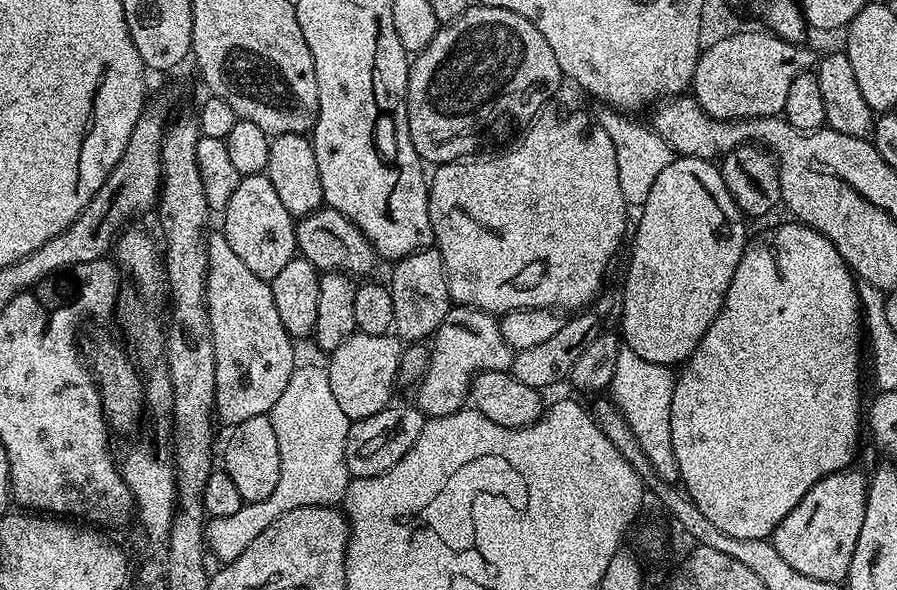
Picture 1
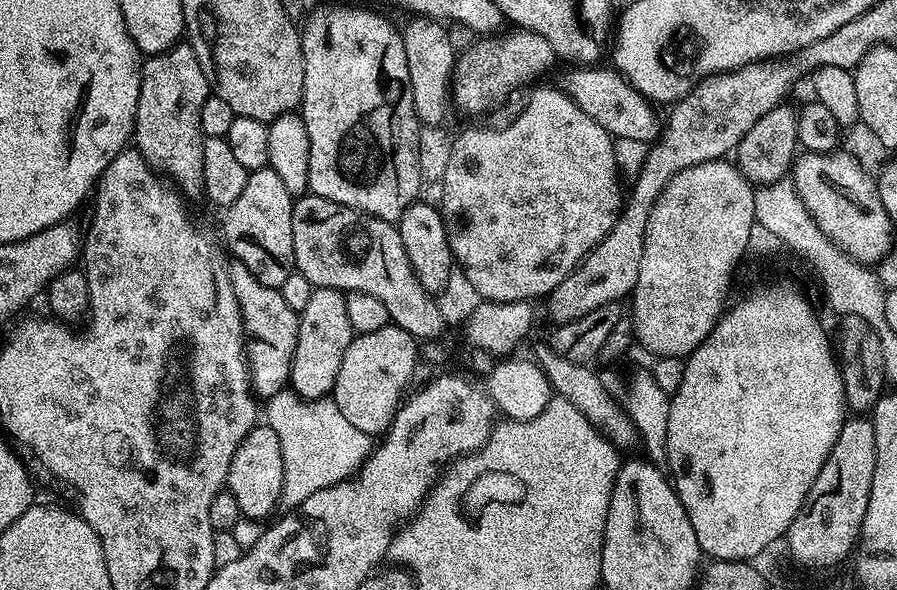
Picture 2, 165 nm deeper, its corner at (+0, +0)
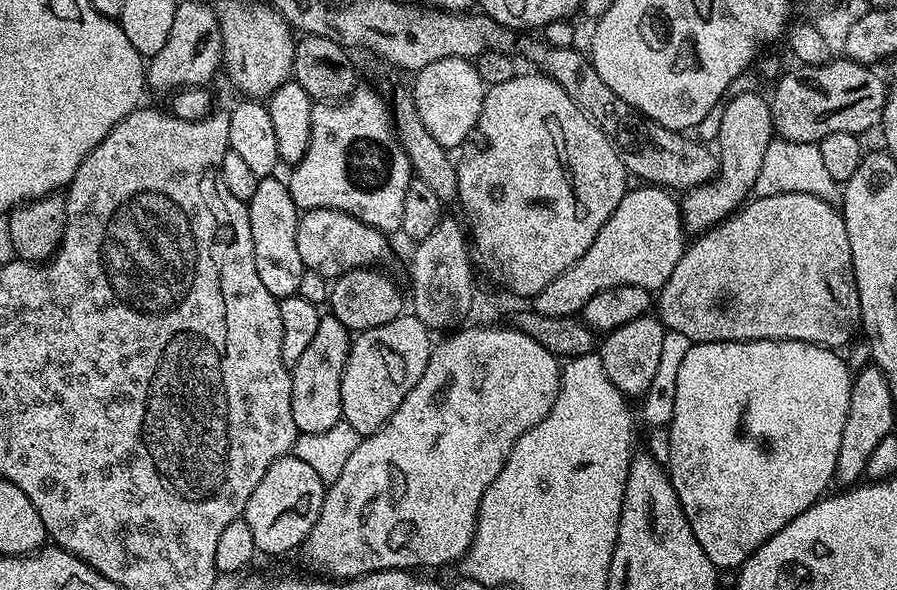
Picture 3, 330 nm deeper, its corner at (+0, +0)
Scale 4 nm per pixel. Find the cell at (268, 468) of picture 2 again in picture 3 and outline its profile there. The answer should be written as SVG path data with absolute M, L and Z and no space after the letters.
M293 454L275 460L270 470L262 474L262 482L258 482L254 494L250 494L250 502L246 502L242 517L246 526L250 526L250 531L254 533L257 553L280 556L283 552L294 551L295 548L297 551L310 530L314 530L314 522L318 522L325 491L326 483L309 463Z

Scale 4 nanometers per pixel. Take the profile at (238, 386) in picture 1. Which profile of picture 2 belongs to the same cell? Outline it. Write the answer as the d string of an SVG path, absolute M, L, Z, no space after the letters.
M236 262L231 265L233 290L240 303L240 312L244 315L244 326L251 337L246 344L246 355L250 367L250 379L255 393L269 398L287 389L292 374L294 346L298 342L299 315L282 298L278 288L262 286L246 266Z

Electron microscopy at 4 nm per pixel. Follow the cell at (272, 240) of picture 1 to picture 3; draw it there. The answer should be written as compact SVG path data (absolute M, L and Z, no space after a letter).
M275 175L265 176L258 182L258 190L254 190L254 198L246 201L250 218L250 233L253 238L253 252L256 255L258 276L270 294L277 298L295 296L299 293L302 274L306 271L302 258L298 258L298 230L301 213L294 198L290 198L290 190L283 179L276 180Z

